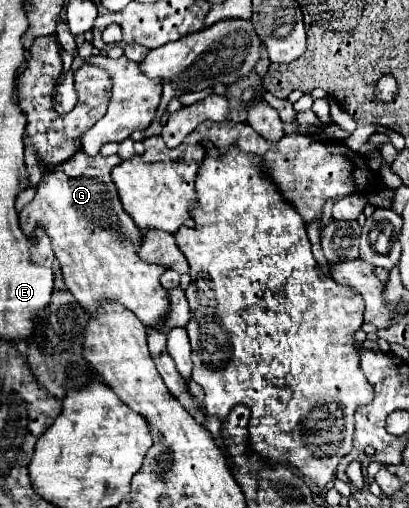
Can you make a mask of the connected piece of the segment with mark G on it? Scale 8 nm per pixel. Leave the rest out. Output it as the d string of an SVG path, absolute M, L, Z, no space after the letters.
M77 151L67 163L55 169L39 163L43 177L33 201L19 213L19 223L29 237L33 237L37 227L45 229L55 257L61 263L63 281L87 313L93 313L99 297L105 295L131 309L143 325L161 327L163 317L169 313L167 291L159 283L165 269L145 263L137 255L141 245L139 229L123 211L111 179L111 169L117 163L121 163L117 155L89 157L83 151Z

